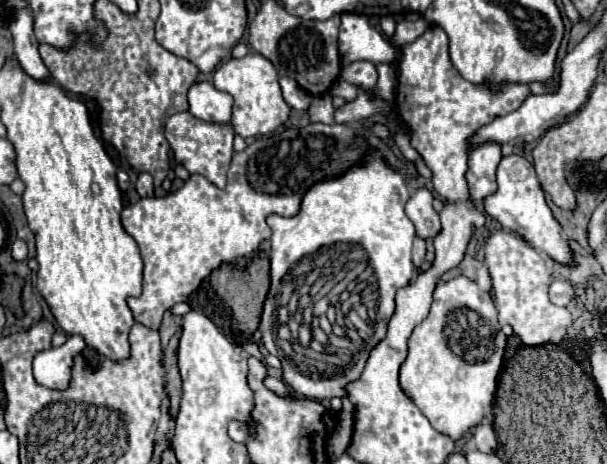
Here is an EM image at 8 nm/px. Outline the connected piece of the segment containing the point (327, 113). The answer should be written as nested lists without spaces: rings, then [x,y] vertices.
[[[328,95],[314,97],[308,113],[310,113],[310,121],[320,121],[320,123],[332,123],[334,121],[334,107],[332,107],[332,101]]]

